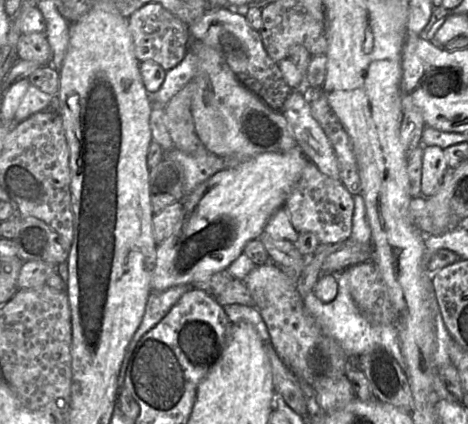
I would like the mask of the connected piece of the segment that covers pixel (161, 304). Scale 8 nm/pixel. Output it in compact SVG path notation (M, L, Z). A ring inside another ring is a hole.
M179 285L165 291L152 291L150 293L142 322L127 347L127 356L130 356L140 338L156 326L178 300L192 288L192 285Z

